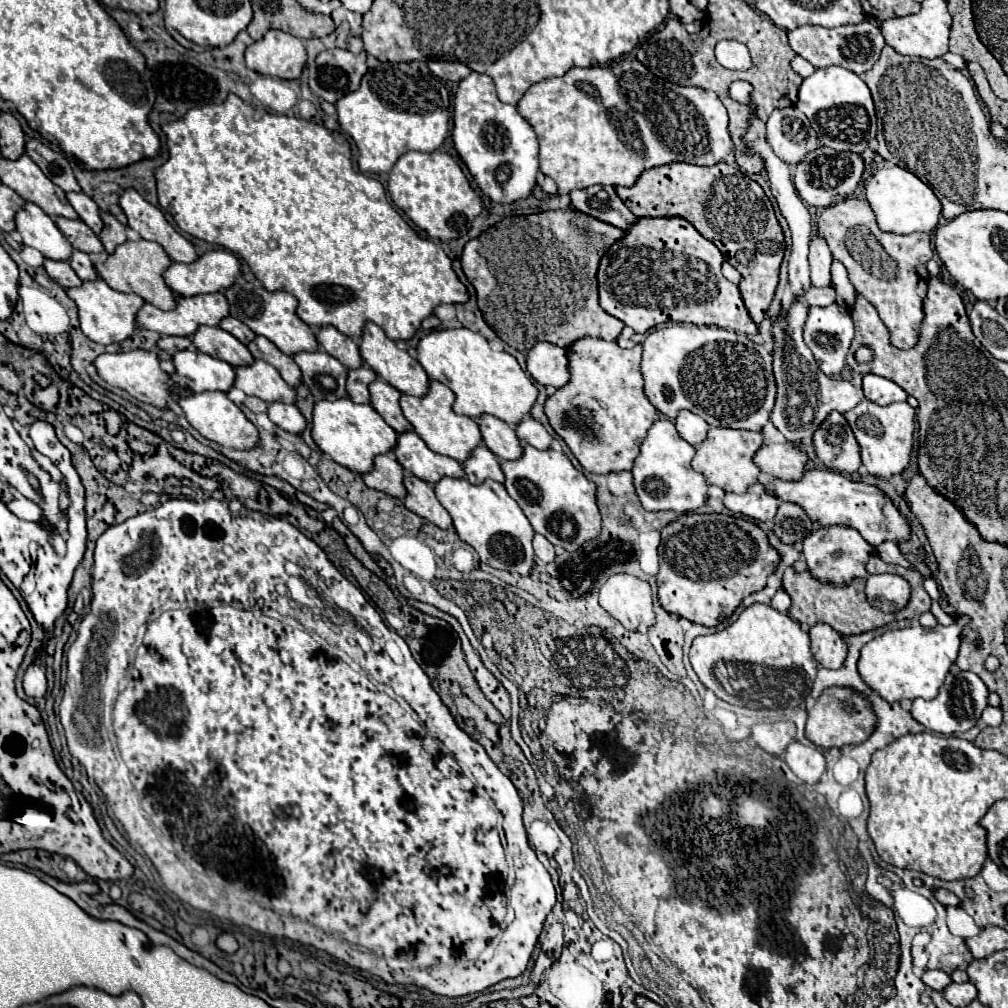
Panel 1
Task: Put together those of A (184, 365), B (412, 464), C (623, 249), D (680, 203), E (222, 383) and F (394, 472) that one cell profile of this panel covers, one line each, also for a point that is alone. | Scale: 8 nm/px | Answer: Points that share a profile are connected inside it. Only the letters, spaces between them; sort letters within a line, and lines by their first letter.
A E
B
C
D
F

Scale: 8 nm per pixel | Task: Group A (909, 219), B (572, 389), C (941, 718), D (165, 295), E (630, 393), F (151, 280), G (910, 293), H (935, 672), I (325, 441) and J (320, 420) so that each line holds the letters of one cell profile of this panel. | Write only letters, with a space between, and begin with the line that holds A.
A
B E
C
D F
G
H
I J

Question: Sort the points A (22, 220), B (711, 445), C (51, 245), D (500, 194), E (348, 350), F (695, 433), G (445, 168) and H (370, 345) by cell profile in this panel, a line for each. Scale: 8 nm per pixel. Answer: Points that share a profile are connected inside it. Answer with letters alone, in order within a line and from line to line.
A C
B
D
E
F
G
H

